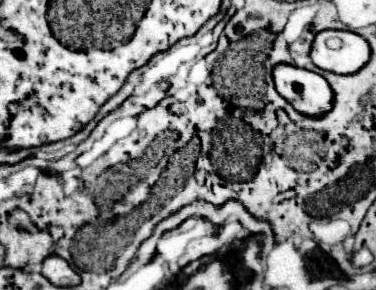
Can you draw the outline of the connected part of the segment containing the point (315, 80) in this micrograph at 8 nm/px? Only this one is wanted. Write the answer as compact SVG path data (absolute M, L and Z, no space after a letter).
M277 65L273 69L273 79L277 93L301 115L321 119L321 115L333 109L333 91L319 73L291 65Z

